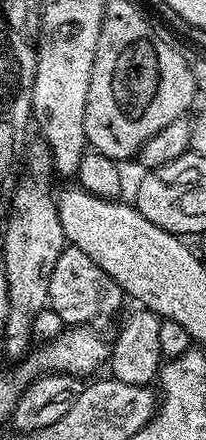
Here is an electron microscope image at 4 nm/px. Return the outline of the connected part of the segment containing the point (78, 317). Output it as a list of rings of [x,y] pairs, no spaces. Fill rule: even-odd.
[[[66,245],[65,251],[55,260],[55,272],[51,272],[51,288],[49,289],[48,309],[59,312],[66,327],[83,326],[92,323],[93,318],[101,318],[104,314],[113,314],[121,306],[123,292],[87,252]]]

